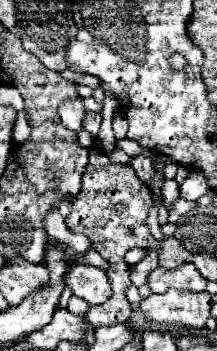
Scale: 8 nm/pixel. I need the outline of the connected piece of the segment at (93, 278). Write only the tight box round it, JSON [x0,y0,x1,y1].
[64,265,110,305]

